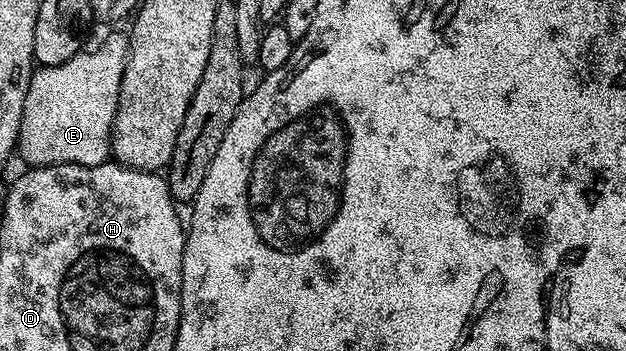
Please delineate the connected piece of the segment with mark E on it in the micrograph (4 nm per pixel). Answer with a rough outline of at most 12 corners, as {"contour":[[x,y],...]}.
{"contour":[[127,38],[33,70],[18,155],[109,162]]}

